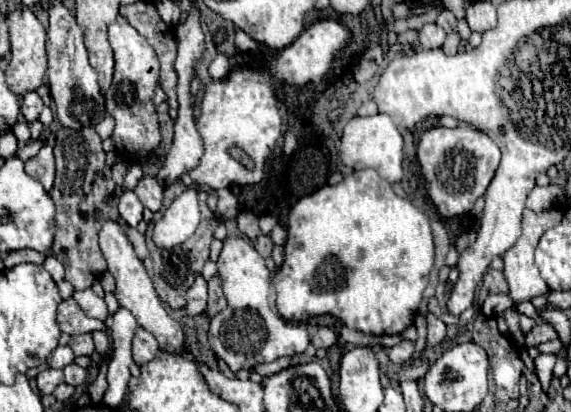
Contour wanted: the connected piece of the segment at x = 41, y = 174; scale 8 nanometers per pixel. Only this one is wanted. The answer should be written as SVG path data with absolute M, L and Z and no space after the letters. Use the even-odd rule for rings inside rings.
M41 146L39 154L31 160L25 162L25 172L39 180L43 184L43 188L49 192L53 186L53 178L55 178L55 158L53 158L53 148L51 146Z

